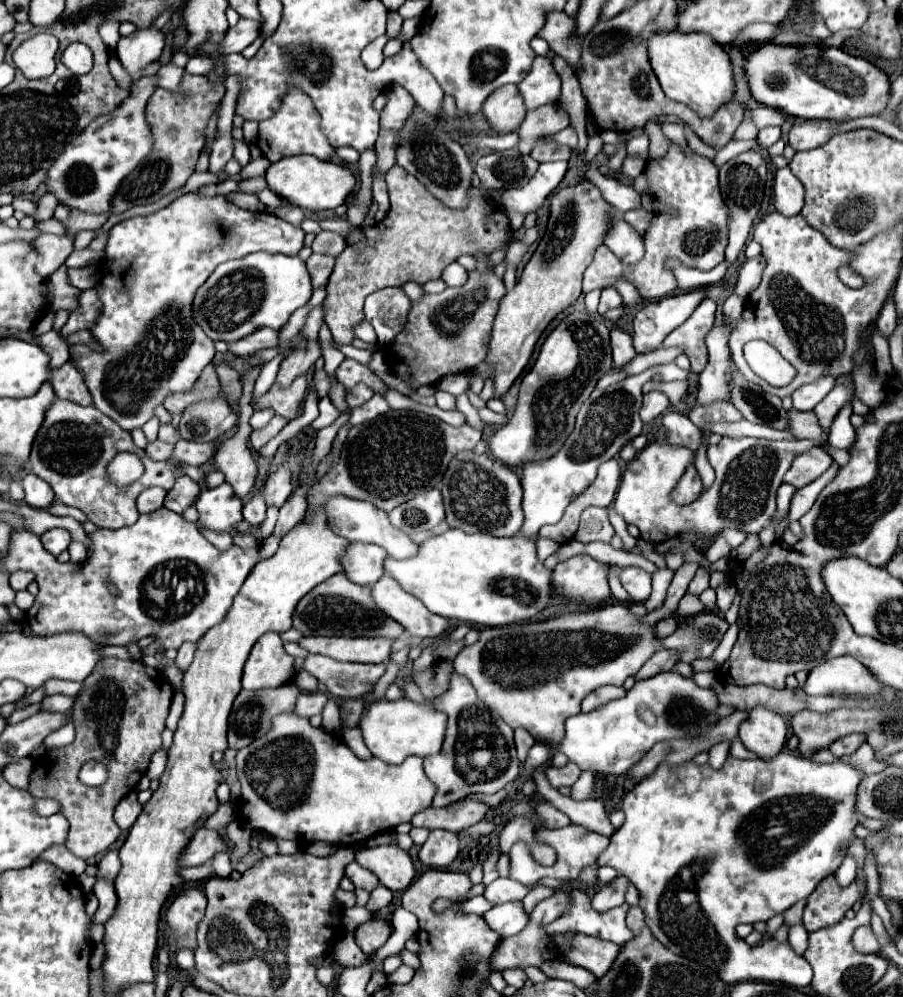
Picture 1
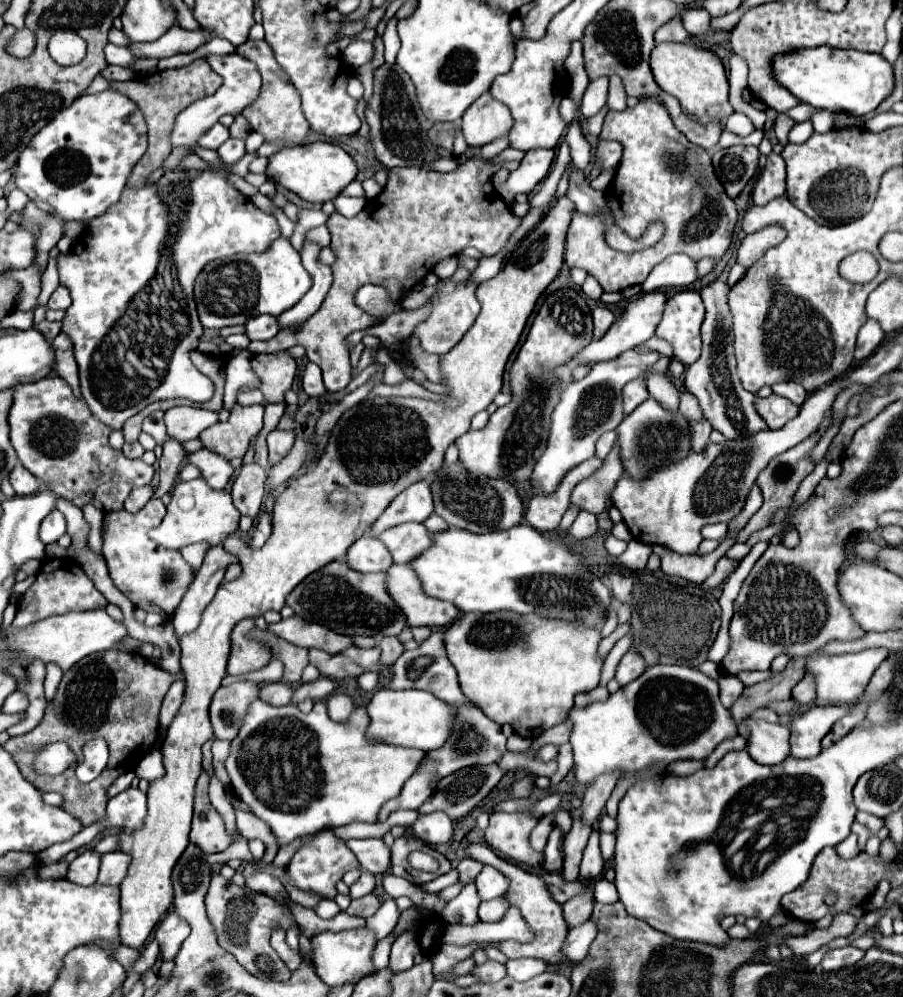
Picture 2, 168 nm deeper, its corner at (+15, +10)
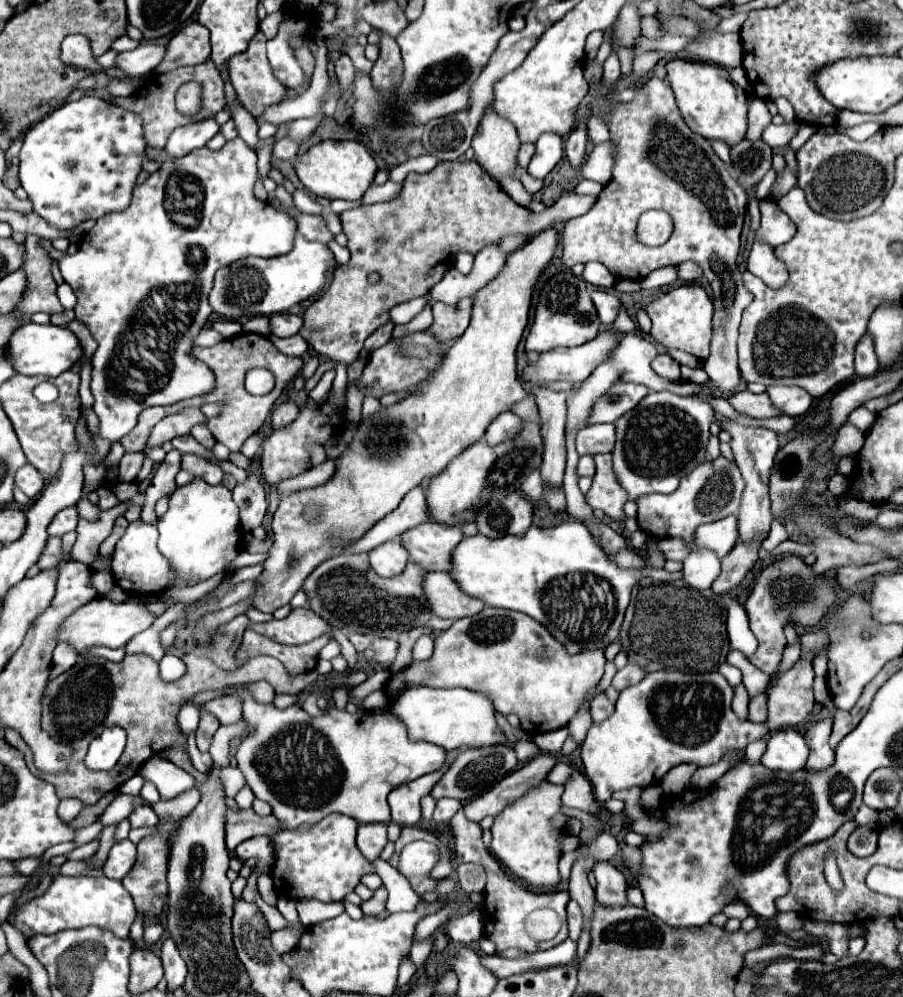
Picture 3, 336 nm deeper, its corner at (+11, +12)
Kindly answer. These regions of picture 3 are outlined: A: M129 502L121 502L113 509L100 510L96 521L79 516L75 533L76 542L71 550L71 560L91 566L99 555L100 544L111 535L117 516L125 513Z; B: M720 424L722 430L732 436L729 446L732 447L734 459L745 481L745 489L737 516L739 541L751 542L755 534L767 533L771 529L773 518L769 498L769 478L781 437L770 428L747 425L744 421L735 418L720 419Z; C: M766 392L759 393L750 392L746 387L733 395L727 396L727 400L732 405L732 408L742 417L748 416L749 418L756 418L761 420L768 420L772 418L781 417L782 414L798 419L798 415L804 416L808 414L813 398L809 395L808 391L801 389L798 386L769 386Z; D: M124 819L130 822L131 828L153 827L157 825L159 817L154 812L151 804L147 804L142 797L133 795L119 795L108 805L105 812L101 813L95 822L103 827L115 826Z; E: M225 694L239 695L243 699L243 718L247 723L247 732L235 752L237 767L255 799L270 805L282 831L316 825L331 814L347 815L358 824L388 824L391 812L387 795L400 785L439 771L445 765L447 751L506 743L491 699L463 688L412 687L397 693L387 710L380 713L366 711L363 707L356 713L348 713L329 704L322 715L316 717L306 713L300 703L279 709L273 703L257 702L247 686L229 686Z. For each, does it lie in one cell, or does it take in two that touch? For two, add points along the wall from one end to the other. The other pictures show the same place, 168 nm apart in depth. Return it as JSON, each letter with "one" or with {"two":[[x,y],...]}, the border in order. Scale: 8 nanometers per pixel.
{"A":"one","B":"one","C":{"two":[[766,391],[771,402],[783,413]]},"D":{"two":[[146,804],[140,803],[127,818]]},"E":{"two":[[386,710],[403,724],[407,736],[412,741],[432,742],[446,751]]}}

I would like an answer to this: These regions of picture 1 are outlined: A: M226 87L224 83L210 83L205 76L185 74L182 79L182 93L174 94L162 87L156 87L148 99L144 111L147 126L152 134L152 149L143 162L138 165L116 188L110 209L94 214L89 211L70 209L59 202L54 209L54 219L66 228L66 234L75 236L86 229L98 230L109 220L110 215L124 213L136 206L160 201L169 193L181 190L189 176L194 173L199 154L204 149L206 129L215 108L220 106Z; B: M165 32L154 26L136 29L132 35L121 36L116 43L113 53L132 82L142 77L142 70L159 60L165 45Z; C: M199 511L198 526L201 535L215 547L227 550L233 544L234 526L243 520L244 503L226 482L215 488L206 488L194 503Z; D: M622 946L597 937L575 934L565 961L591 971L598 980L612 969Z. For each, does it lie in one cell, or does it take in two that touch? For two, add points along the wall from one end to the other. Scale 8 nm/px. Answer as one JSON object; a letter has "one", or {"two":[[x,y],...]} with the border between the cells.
{"A":"one","B":"one","C":{"two":[[200,528],[205,527],[232,533]]},"D":"one"}

